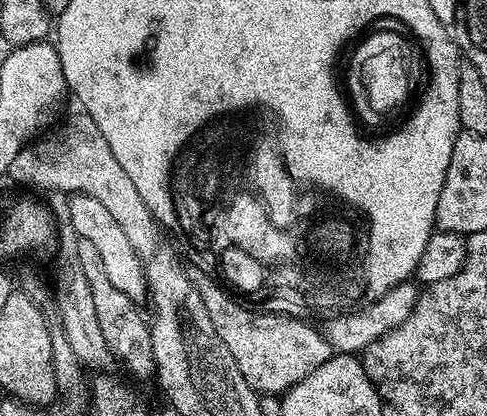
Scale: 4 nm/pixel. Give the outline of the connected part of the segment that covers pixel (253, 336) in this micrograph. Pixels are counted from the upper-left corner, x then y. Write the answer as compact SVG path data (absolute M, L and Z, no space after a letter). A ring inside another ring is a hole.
M202 269L190 272L195 282L197 293L201 293L201 301L205 301L205 309L209 313L209 321L213 321L213 329L217 329L217 337L233 353L233 361L237 361L237 369L241 369L241 377L259 395L282 396L297 381L309 377L317 365L325 365L333 354L327 344L324 332L310 327L310 322L302 318L292 317L286 313L266 313L258 315L258 310L238 303L229 293L220 289L219 284Z

